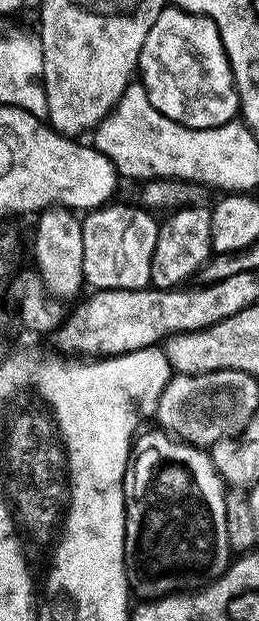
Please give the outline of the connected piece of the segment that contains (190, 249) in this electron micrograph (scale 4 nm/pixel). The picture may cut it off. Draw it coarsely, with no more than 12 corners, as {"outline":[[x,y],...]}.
{"outline":[[206,205],[162,219],[151,286],[190,283],[213,253]]}

